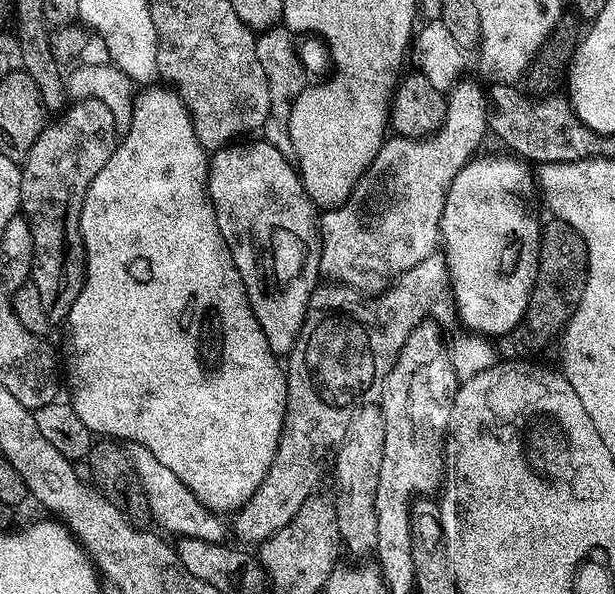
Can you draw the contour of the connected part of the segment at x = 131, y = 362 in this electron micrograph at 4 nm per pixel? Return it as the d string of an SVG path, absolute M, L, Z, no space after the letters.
M151 85L146 89L140 90L135 96L135 108L133 109L133 117L131 118L129 129L120 138L119 146L116 147L113 157L109 157L109 161L105 161L105 169L101 169L101 173L97 173L97 177L93 177L93 185L89 185L89 189L85 193L85 201L81 209L79 224L81 225L83 244L87 254L87 276L77 301L73 301L73 309L67 315L65 327L66 330L71 330L71 396L69 396L69 402L75 408L77 417L81 417L81 421L85 421L85 425L96 436L110 437L116 441L126 441L128 444L149 449L149 453L153 453L153 457L157 457L157 461L161 461L161 465L166 465L170 471L177 473L177 477L181 477L181 481L185 481L187 488L207 508L216 513L224 513L223 511L231 510L231 512L234 512L247 503L249 497L253 497L253 493L257 493L257 485L261 485L261 481L265 481L265 477L269 473L269 465L273 461L275 450L281 437L283 414L287 408L287 377L280 360L269 349L269 341L265 341L265 333L261 333L261 325L251 308L247 290L241 281L241 273L233 261L233 253L229 249L225 237L221 237L221 229L217 225L217 213L211 200L211 193L207 188L208 172L209 153L199 143L199 138L195 132L195 125L191 120L191 112L187 110L187 106L183 103L183 98L179 95L179 92L167 85Z

